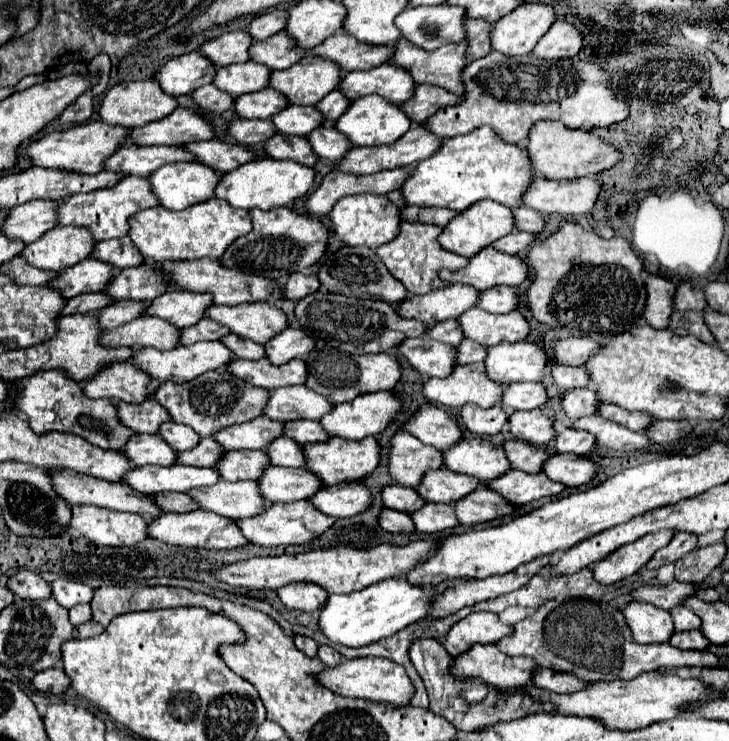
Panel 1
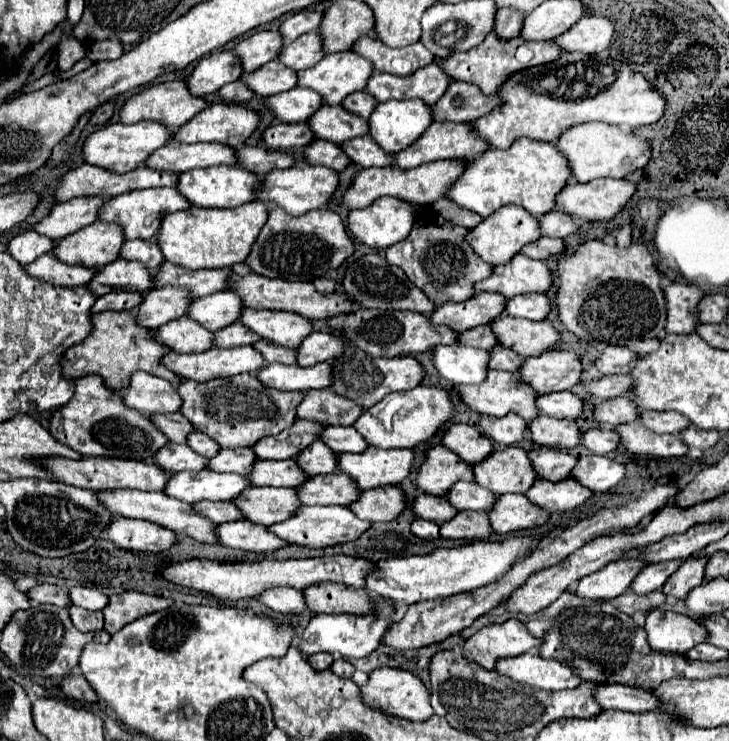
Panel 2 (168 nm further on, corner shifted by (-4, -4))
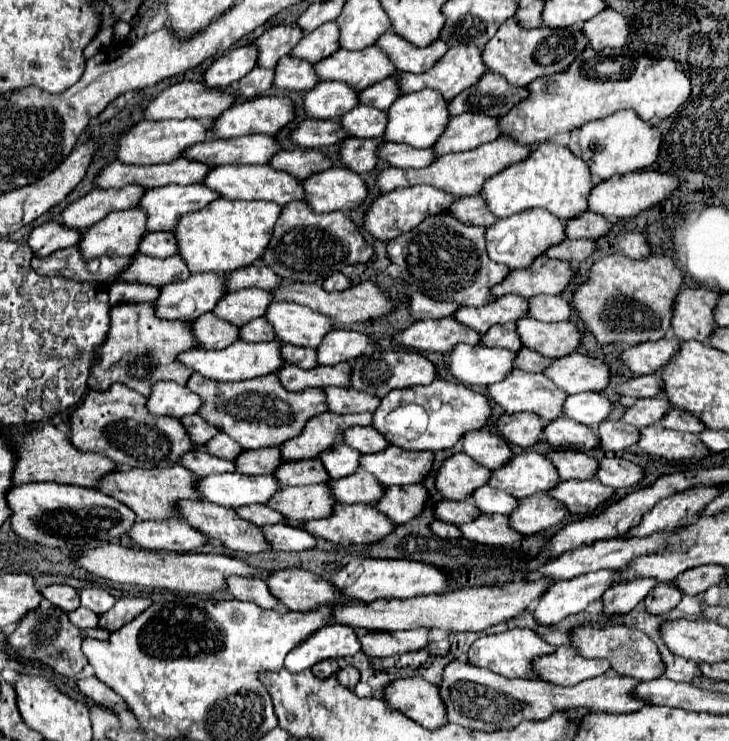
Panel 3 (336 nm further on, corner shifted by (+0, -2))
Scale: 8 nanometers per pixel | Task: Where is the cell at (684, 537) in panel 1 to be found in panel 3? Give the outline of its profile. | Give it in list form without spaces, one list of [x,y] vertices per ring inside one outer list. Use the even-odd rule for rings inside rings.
[[[633,578],[633,580],[621,580],[613,584],[605,594],[603,594],[603,604],[605,612],[629,612],[633,610],[653,588],[655,588],[655,578]]]

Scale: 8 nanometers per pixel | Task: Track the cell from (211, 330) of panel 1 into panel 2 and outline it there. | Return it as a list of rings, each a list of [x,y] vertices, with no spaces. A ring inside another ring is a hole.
[[[231,324],[219,332],[215,332],[213,346],[218,348],[237,348],[237,346],[245,346],[245,344],[255,344],[257,340],[261,340],[261,336],[257,336],[253,330],[245,328],[245,324]]]

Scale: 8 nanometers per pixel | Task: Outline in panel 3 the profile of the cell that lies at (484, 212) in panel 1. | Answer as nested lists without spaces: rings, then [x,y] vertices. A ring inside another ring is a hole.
[[[531,208],[531,210],[521,210],[513,216],[497,220],[493,226],[487,228],[485,240],[487,240],[487,254],[493,262],[501,262],[509,268],[525,268],[543,254],[549,246],[555,246],[565,238],[563,232],[563,222],[549,214],[547,210],[541,208]]]

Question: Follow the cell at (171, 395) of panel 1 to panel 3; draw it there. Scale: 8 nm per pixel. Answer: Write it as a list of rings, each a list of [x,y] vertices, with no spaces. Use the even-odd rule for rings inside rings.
[[[193,374],[187,380],[187,388],[199,394],[203,400],[197,414],[205,422],[217,426],[223,434],[231,436],[245,450],[279,446],[281,442],[297,436],[311,416],[325,412],[325,394],[321,388],[289,392],[279,386],[275,374],[243,382],[213,382],[201,374]]]

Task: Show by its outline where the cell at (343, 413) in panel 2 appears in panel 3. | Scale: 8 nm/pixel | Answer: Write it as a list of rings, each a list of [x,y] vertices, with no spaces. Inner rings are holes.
[[[343,386],[325,388],[327,412],[333,412],[333,414],[373,412],[379,406],[379,402],[381,402],[379,398],[373,398],[371,394],[361,394],[359,390],[353,390],[353,388],[343,388]]]

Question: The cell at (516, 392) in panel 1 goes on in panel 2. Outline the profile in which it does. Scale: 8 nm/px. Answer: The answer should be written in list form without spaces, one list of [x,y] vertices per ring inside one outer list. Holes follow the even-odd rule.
[[[553,392],[537,396],[537,408],[541,414],[549,414],[555,418],[577,420],[583,412],[583,400],[573,392]]]

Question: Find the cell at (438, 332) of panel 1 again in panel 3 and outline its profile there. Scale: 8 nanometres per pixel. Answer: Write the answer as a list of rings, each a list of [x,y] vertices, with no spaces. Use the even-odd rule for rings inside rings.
[[[513,322],[507,324],[495,324],[485,334],[481,334],[483,346],[499,346],[517,352],[521,348],[521,342],[517,338],[517,332],[513,330]]]

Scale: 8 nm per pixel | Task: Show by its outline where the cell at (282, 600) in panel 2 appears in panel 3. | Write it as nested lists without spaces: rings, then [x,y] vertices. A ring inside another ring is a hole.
[[[229,578],[227,582],[227,592],[237,598],[237,600],[247,600],[255,602],[261,608],[275,608],[279,606],[279,598],[275,598],[269,590],[269,586],[263,580],[253,580],[253,578]]]

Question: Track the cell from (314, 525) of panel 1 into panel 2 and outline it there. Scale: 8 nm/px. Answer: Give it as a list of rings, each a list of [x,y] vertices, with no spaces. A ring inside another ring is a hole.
[[[303,506],[293,518],[269,526],[269,532],[281,536],[289,544],[309,546],[309,548],[325,548],[325,546],[353,542],[353,540],[357,540],[357,536],[361,536],[361,532],[367,532],[369,528],[371,528],[369,520],[357,518],[345,506]]]

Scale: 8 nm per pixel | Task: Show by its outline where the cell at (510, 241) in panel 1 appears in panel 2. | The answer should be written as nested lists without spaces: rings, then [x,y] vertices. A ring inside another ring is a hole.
[[[539,238],[537,242],[533,244],[527,244],[523,250],[523,254],[527,254],[529,258],[537,258],[537,260],[547,260],[549,256],[555,256],[555,254],[563,254],[565,252],[565,242],[559,240],[559,238]]]

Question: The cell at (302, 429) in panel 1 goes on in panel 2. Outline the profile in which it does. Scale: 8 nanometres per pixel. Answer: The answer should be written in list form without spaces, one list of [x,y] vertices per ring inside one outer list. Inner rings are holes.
[[[327,426],[321,440],[337,454],[341,452],[365,452],[365,438],[353,426]]]

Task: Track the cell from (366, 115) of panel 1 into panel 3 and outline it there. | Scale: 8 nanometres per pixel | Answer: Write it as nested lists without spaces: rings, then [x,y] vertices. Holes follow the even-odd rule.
[[[419,90],[399,96],[387,110],[385,140],[409,144],[413,148],[431,148],[445,130],[445,122],[449,122],[449,112],[445,110],[445,104],[445,98],[441,98],[441,94],[437,94],[435,90]]]

